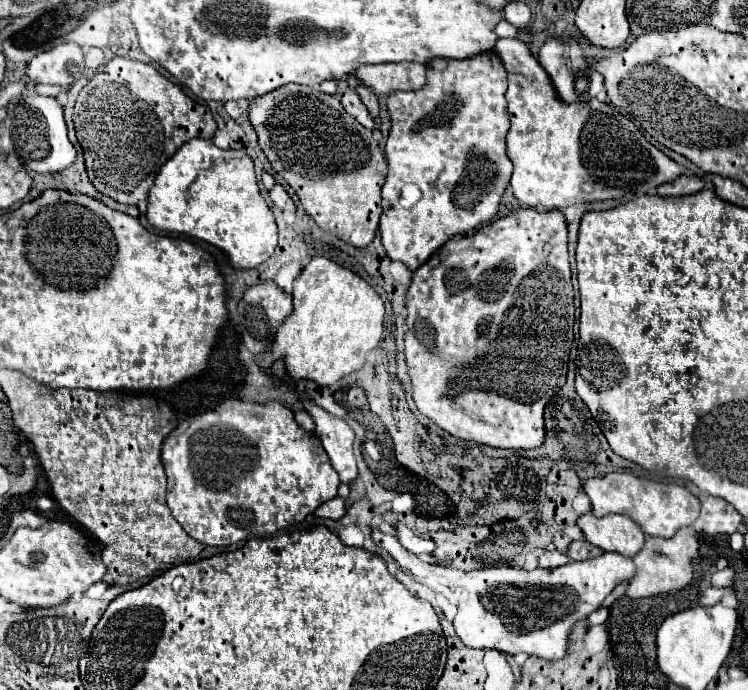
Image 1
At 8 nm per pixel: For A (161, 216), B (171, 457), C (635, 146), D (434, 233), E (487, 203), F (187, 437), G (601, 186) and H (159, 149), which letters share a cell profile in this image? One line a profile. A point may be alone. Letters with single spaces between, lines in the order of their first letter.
A
B F
C G
D E
H

